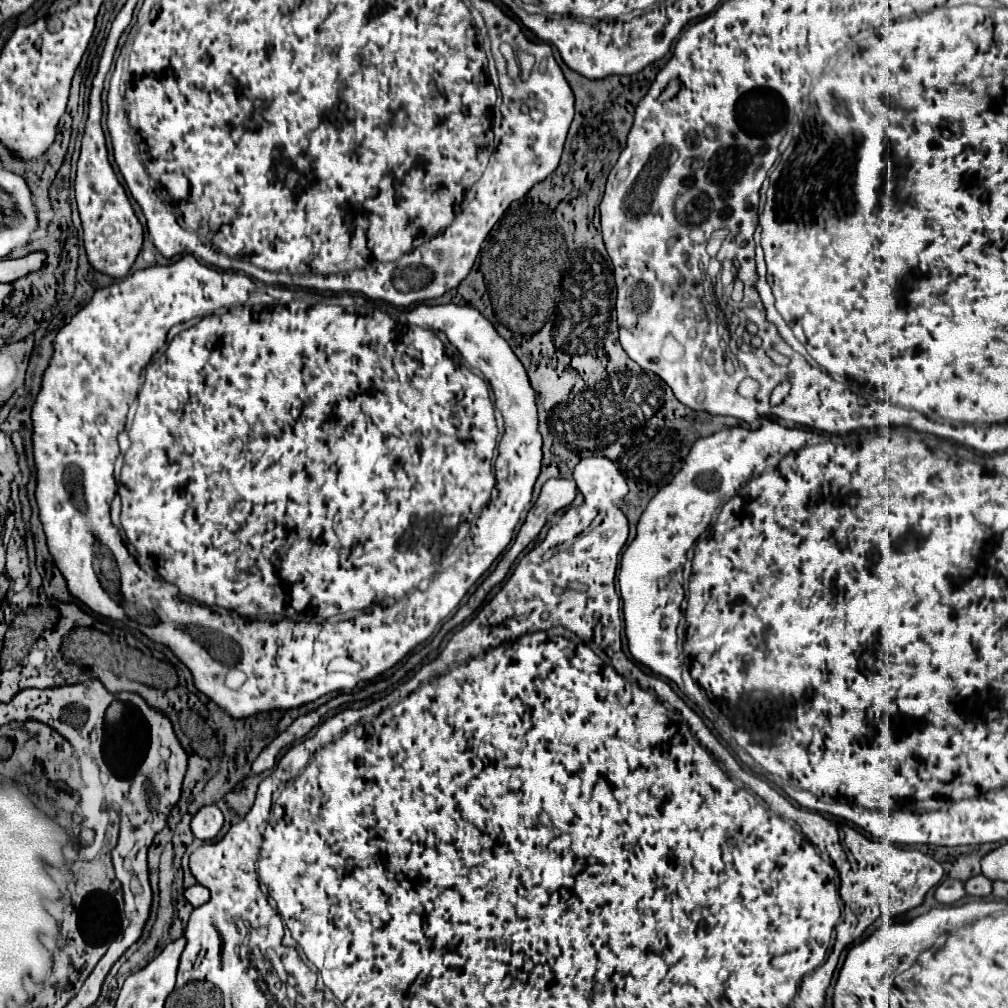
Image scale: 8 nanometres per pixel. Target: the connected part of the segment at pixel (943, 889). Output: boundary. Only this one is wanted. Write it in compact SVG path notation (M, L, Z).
M944 880L936 888L936 900L940 904L956 904L966 896L962 880Z

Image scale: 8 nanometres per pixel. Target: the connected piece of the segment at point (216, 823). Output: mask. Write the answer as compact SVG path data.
M210 804L200 808L198 814L192 818L192 834L202 842L210 842L218 836L222 824L224 824L224 816L220 808L216 804Z

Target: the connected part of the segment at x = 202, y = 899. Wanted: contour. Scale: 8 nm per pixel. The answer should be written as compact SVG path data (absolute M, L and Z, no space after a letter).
M196 884L196 886L192 886L192 888L186 888L186 890L184 890L184 896L186 896L186 900L188 900L192 906L202 906L202 904L206 904L206 902L210 900L208 888L206 888L206 886L200 886L200 884Z

